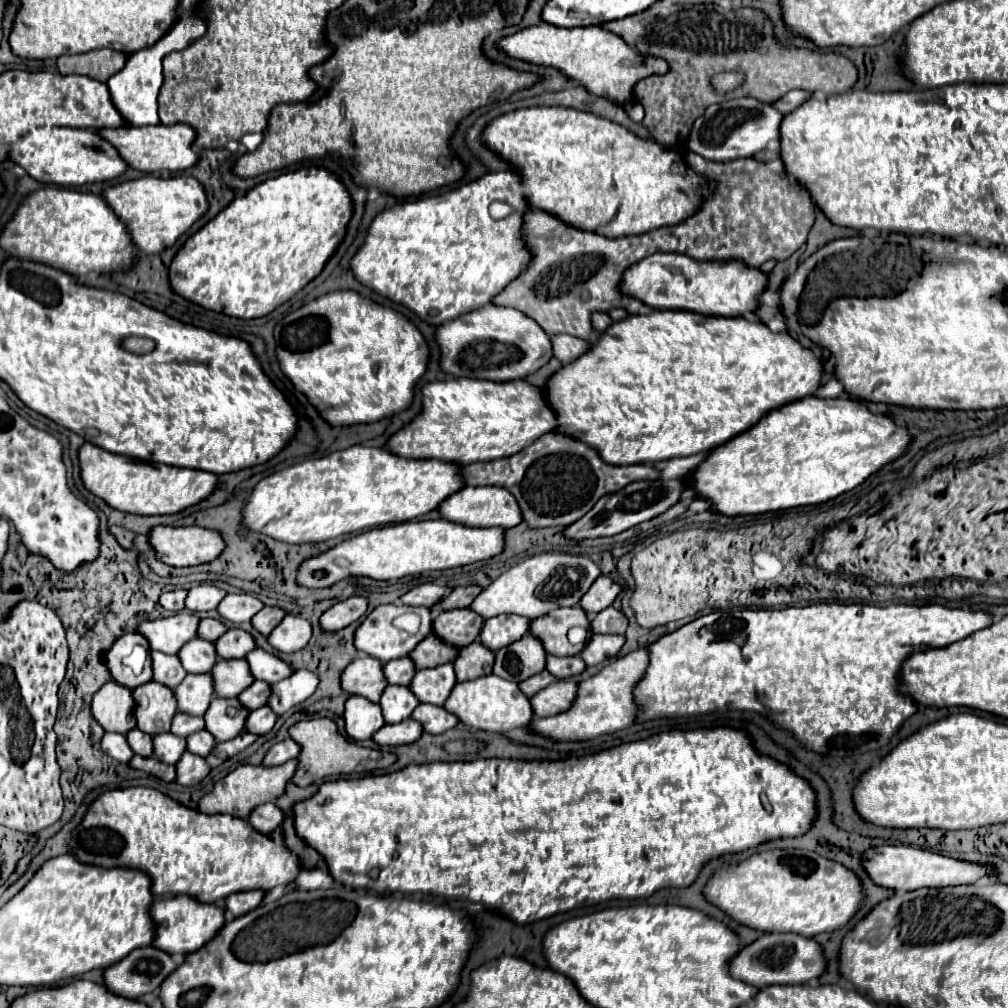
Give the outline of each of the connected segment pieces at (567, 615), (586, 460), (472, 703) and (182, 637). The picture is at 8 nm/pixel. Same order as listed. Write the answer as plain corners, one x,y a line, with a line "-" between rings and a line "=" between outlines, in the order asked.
559,608
551,614
535,618
529,626
529,632
541,640
547,648
547,654
553,656
575,656
583,650
583,644
569,644
567,630
573,626
587,628
589,620
583,610
577,608
=
547,432
543,434
543,438
537,438
531,446
527,446
519,454
463,466
461,476
465,480
465,486
507,488
515,496
523,520
531,528
543,528
543,526
567,526
579,520
583,514
587,514
601,496
619,492
623,486
643,478
657,480
659,472
647,464
611,466
603,462
599,454
587,444
563,434
=
495,674
483,676
479,680
469,680
469,682
459,682
455,684
455,690
451,690
447,704
443,708
459,718
459,722
477,728
477,730
487,730
487,732
509,732
513,728
525,726
531,716
531,702
529,698
519,690
515,682
503,680
=
177,612
169,618
143,622
137,632
145,634
151,650
177,654
185,642
197,636
199,618
191,612

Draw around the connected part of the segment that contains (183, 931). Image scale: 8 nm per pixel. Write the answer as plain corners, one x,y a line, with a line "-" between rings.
189,896
155,898
151,904
151,920
155,922
155,946
167,954
189,954
207,944
225,924
225,910
215,904
201,904

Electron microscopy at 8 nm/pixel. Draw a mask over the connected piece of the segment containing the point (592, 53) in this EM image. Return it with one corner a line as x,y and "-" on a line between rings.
537,24
523,28
511,36
503,36
501,40
497,40
497,50
507,54
509,58
517,58
529,64
557,68
567,80
579,82
589,94
613,100
615,104
631,102
631,90
641,78
667,72
665,60
637,56
623,38
599,26
557,28
549,24

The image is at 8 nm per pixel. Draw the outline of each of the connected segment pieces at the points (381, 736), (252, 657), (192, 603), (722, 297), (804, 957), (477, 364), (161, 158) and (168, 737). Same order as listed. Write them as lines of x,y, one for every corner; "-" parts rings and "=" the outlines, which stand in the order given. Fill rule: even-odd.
407,718
399,724
385,724
379,732
373,734
373,742
379,746
401,746
415,742
421,734
423,734
421,724
=
251,650
251,654
247,654
247,664
249,664
249,670
251,670
251,676
255,680
263,680
263,682
279,682
287,676
291,676
291,668
279,660
277,656
265,652
265,650
=
199,584
193,586
185,598
185,608
191,612
201,612
201,610
215,610
217,604
223,600
227,592
213,586
213,584
=
653,254
625,270
621,294
641,300
651,308
687,310
705,316
743,316
757,308
757,298
767,286
767,276
761,270
747,268
741,262
699,262
679,254
-
749,274
749,290
747,290
=
765,934
755,942
743,946
731,962
731,974
751,982
751,986
771,986
771,984
805,984
817,980
825,970
825,958
821,946
799,934
=
487,304
437,326
435,342
441,350
439,368
455,378
483,378
509,382
537,372
553,356
551,340
529,316
513,308
=
187,124
103,128
103,130
97,130
97,134
101,134
101,138
107,138
107,142
111,142
119,150
119,154
127,158
127,164
131,168
141,170
141,172
159,172
159,170
181,172
199,160
199,154
193,150
195,130
=
165,732
165,734
157,734
153,736
153,756
159,758
161,762
167,762
167,764
177,764
181,754
185,752
185,738
179,738
171,732

